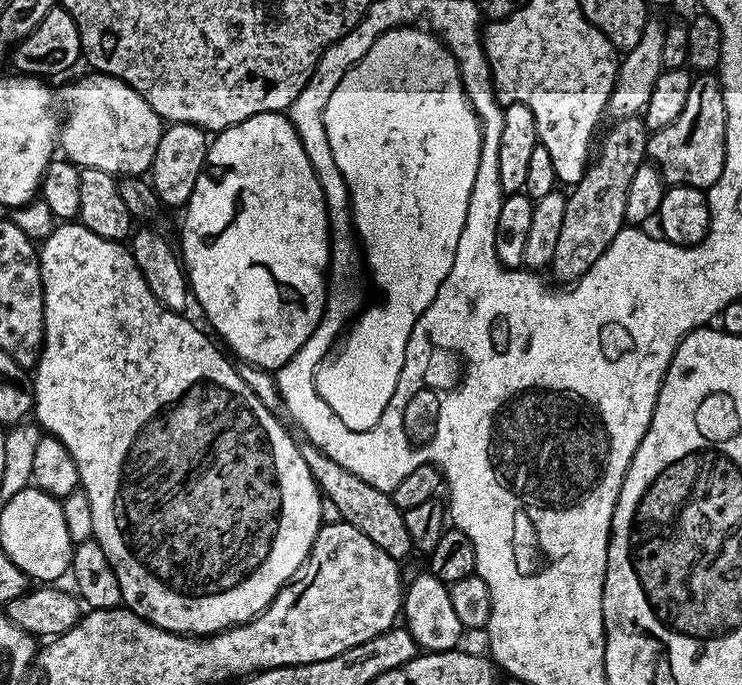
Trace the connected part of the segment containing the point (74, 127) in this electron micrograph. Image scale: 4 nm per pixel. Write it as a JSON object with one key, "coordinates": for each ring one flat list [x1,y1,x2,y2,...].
{"coordinates":[[90,72,78,82,72,82,58,90,62,102,62,119,58,128,58,146,63,157,78,168,105,170,115,176,145,175,152,167,158,139,164,129,164,122,153,107,128,83,112,75]]}

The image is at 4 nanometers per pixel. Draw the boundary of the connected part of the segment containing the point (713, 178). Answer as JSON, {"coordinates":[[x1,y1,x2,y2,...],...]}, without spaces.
{"coordinates":[[700,74,693,79,682,114,670,126,657,128,648,138,647,159,656,165,665,185,690,186,707,190,718,182,724,165,726,142,726,102,719,75]]}

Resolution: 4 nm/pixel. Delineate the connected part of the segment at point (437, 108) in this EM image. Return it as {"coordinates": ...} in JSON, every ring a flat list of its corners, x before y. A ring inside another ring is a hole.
{"coordinates":[[424,26,391,28,380,33,378,42,338,82,323,112,326,138,333,146,372,144,372,148,356,152,356,180,354,176,350,188,352,227,367,271,371,279,376,279,384,297,380,304,365,307,351,321,338,347,316,369,316,389,322,402,348,428,359,432,368,432,380,423,390,398,398,390,404,361,408,359,410,334,421,323,430,302,434,302,438,286,446,282,450,266,454,266,470,196,474,194,476,176,480,176,486,122,484,112,476,109,462,82,463,69,459,65,459,58,437,32]]}

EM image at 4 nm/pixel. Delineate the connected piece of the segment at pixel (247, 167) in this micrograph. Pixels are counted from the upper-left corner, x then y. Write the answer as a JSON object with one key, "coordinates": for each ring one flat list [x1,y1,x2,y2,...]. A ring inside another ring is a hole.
{"coordinates":[[254,114,246,122,215,133,202,174,194,182,194,194,190,194,182,215,184,225,180,228,178,252,191,295,208,319,207,327,224,339,223,347,237,361,269,370,286,366,302,350,302,342,314,334,322,318,330,259,326,198,318,174,310,166,310,158,306,158,306,150,302,150,302,142,287,115]]}

